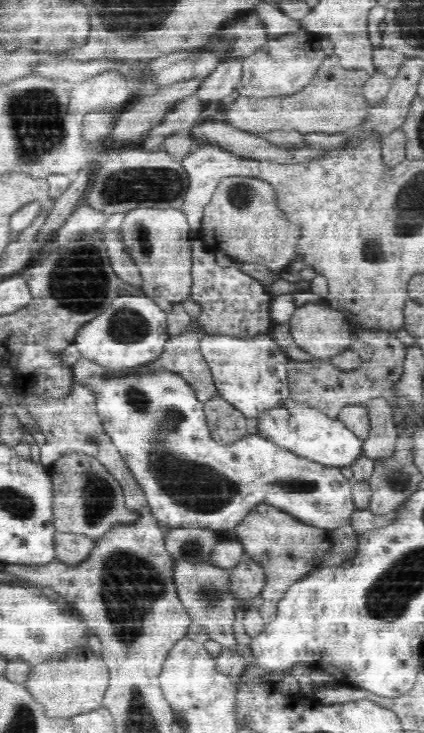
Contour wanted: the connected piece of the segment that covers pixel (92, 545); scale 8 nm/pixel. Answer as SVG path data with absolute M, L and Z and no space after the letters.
M56 534L56 558L68 567L78 567L90 558L96 548L96 539L85 534Z

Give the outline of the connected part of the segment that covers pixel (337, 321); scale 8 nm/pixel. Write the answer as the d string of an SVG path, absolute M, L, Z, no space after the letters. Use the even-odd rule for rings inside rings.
M325 301L308 302L301 307L297 307L292 320L288 322L290 332L296 343L304 348L306 352L312 353L318 360L328 360L331 356L340 354L350 349L354 336L347 320L348 314L344 314L338 309L332 308Z

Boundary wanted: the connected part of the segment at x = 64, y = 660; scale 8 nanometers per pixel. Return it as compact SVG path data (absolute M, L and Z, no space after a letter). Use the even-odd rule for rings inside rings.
M73 646L56 658L45 659L33 665L30 679L24 684L31 695L46 705L52 717L73 717L84 711L103 707L104 696L108 691L111 676L108 665L98 652L86 646Z

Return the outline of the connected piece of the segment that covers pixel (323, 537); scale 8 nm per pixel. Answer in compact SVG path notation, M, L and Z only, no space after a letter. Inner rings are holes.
M267 504L256 505L235 528L236 538L244 543L246 554L266 568L268 582L261 596L274 602L278 602L292 584L320 566L319 561L330 545L329 531L303 523Z

